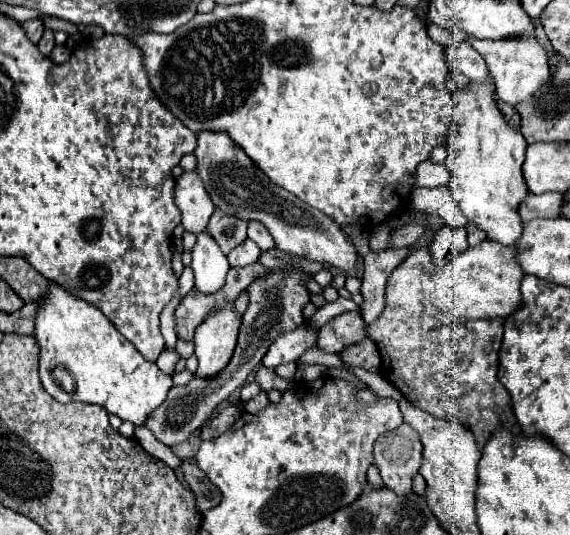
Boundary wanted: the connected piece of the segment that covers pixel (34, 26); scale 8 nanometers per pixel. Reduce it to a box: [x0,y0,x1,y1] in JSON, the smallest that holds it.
[23,19,45,43]

